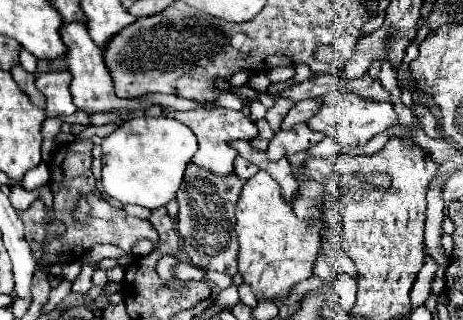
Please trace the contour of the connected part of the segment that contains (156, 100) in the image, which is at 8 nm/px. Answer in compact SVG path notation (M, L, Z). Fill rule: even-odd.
M63 22L59 28L61 40L67 46L67 54L65 54L65 62L67 62L67 70L71 72L73 80L71 80L71 96L73 102L79 110L85 112L119 112L119 110L145 110L145 108L153 104L161 104L161 106L169 106L173 110L193 110L193 108L211 108L211 106L221 106L221 108L231 108L231 110L241 110L247 100L241 100L235 94L221 94L217 104L197 104L197 102L189 102L183 98L175 98L175 96L165 96L162 93L150 93L135 99L122 99L115 96L113 92L113 80L109 76L109 70L105 70L105 62L103 62L103 50L89 38L87 26L85 22Z

